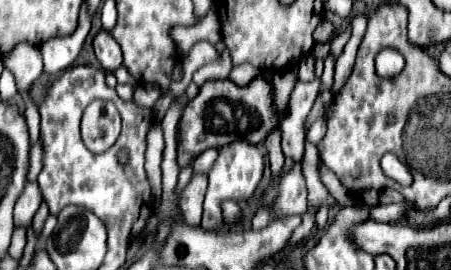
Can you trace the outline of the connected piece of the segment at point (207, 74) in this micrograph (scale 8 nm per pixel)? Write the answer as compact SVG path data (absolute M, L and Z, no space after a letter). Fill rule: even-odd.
M225 48L225 50L219 54L219 60L201 66L201 68L193 74L193 82L195 82L197 86L203 86L203 82L207 82L207 80L213 80L213 78L227 78L229 72L231 72L231 68L233 68L231 56L229 56L229 50Z

